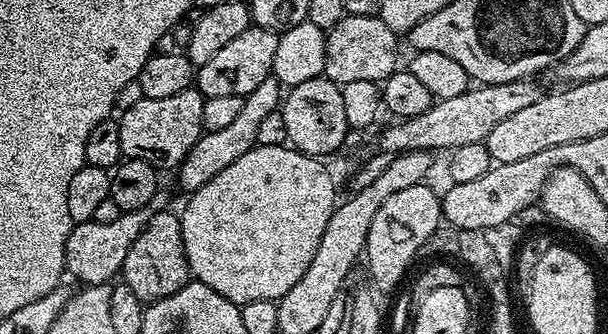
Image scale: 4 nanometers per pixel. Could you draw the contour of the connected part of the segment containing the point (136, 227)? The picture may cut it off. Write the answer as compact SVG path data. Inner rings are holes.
M161 194L153 196L147 208L114 215L114 220L101 221L101 218L94 218L74 223L65 247L65 272L73 275L77 280L82 280L80 283L85 286L109 284L120 273L127 258L127 250L135 246L135 238L143 234L149 219L155 212L166 211L167 204L163 196Z

